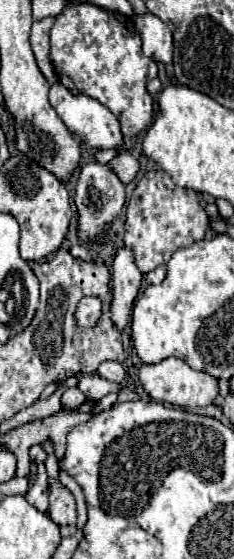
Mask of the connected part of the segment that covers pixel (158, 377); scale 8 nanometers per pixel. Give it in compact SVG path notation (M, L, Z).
M168 357L168 359L154 363L154 365L142 365L140 367L140 381L142 381L144 391L154 401L164 403L164 405L176 405L182 409L210 405L218 395L218 381L212 375L192 369L190 365L186 365L178 357Z

